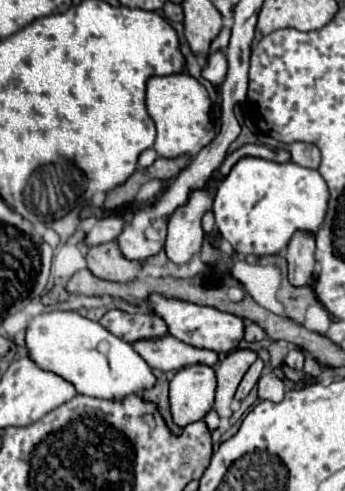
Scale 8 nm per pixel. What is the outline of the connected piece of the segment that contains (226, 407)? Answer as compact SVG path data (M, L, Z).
M237 349L229 353L215 369L217 373L217 395L215 395L215 411L221 419L231 417L231 401L237 385L241 383L245 371L257 359L257 353L251 349Z

